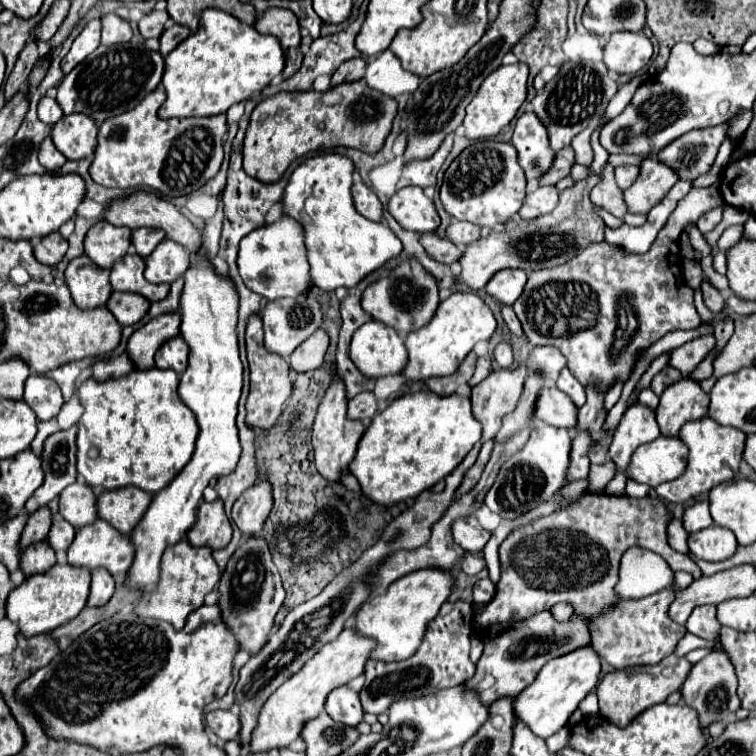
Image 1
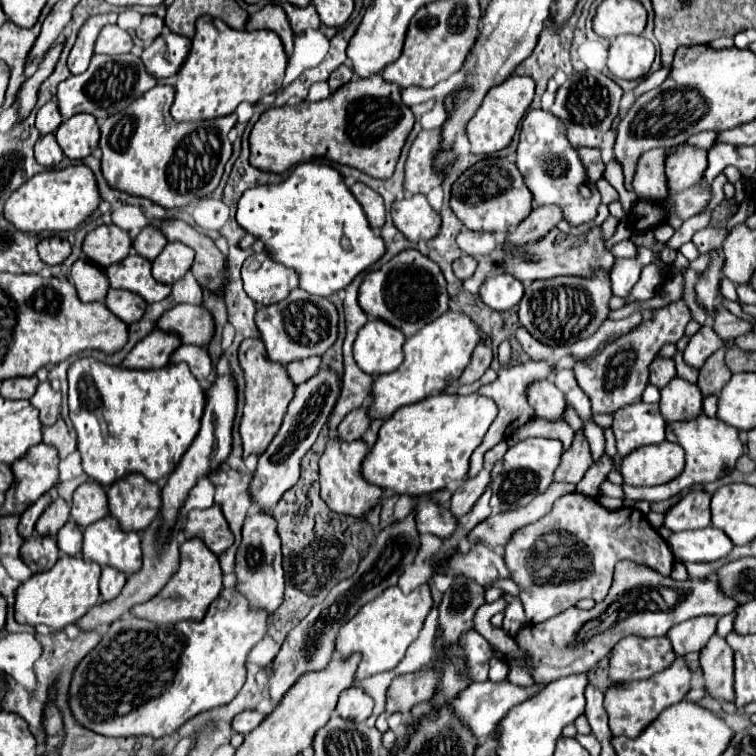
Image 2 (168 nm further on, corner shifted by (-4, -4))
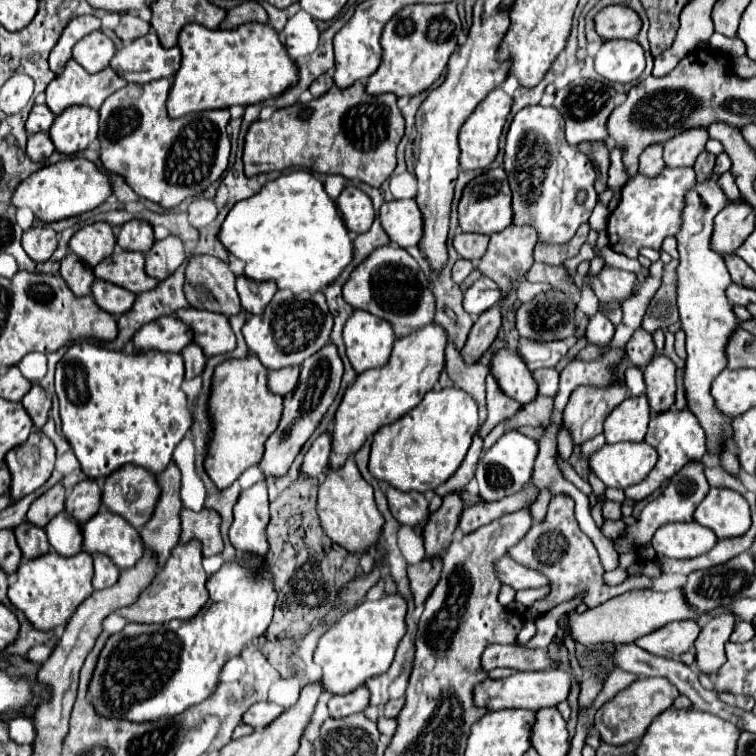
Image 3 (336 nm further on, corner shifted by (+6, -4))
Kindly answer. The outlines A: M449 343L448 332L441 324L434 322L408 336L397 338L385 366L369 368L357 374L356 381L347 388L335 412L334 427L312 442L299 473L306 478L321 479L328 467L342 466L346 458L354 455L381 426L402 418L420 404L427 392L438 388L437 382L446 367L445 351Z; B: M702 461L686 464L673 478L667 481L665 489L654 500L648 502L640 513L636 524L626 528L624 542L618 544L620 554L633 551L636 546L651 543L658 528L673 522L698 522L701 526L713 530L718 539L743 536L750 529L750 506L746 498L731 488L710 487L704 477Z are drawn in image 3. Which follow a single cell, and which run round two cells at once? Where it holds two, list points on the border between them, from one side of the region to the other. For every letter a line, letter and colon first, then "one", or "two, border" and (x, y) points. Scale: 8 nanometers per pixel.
A: two, border (331, 431), (331, 449), (329, 466)
B: two, border (710, 487), (693, 511), (693, 518), (695, 520)

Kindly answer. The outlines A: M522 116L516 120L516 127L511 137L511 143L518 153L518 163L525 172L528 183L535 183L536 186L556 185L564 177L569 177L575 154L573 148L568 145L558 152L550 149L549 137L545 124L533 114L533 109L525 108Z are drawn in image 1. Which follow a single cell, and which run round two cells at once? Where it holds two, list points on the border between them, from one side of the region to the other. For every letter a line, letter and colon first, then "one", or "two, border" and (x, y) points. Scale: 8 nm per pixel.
A: two, border (555, 152), (549, 166), (535, 183)

